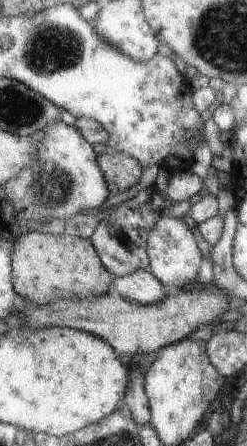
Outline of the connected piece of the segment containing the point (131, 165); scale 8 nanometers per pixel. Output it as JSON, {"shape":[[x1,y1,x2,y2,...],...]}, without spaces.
{"shape":[[115,151,101,152,96,162,111,196,135,185,142,168,132,157]]}

